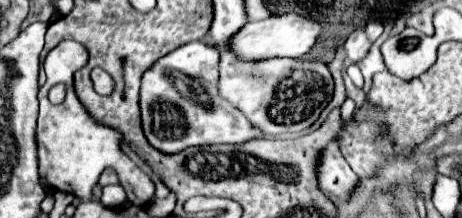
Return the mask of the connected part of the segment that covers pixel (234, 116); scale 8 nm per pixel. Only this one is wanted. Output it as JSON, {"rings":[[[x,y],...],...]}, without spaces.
{"rings":[[[192,41],[156,61],[142,77],[142,127],[148,143],[162,153],[180,153],[194,145],[244,143],[260,137],[236,107],[218,95],[218,49]]]}

